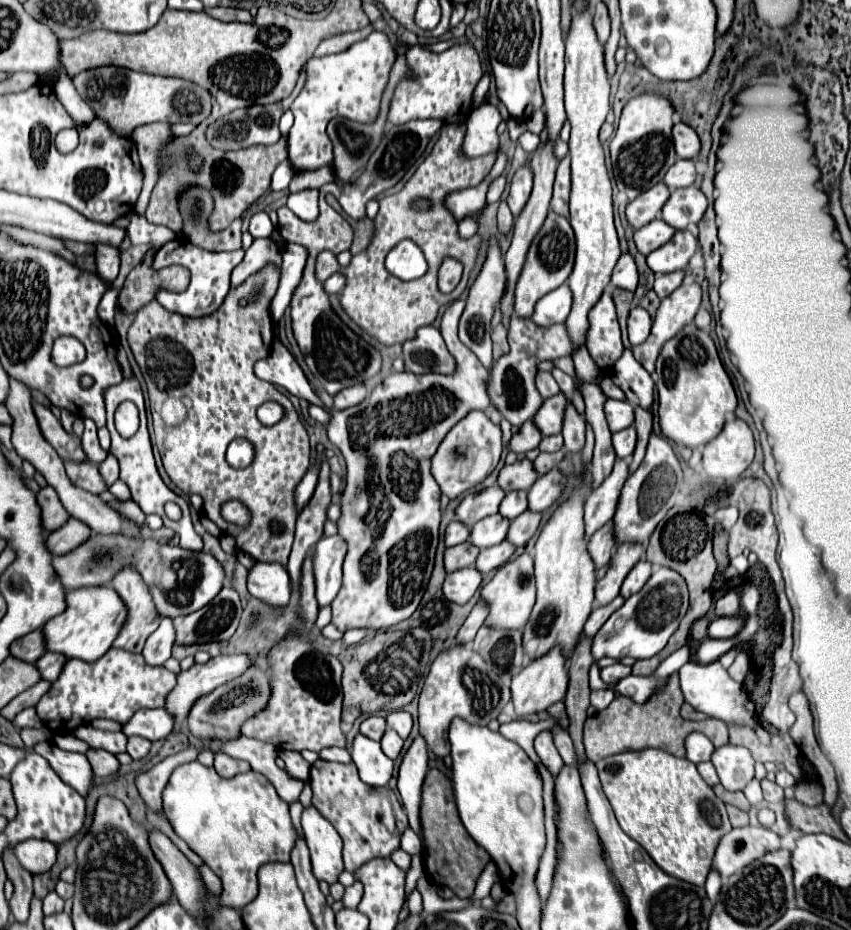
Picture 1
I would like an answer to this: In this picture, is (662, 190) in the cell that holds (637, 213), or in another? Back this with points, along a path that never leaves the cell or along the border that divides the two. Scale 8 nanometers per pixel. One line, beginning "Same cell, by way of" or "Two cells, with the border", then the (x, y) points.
Same cell, by way of (633, 211), (658, 199)

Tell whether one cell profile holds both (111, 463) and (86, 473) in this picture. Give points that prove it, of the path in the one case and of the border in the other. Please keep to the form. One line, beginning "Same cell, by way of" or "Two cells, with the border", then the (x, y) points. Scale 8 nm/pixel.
Two cells, with the border (97, 462), (98, 470), (102, 473), (102, 476), (104, 477), (106, 484), (109, 485)

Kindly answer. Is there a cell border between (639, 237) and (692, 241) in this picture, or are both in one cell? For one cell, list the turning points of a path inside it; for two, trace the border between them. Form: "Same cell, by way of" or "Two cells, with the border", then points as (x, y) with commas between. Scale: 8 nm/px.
Two cells, with the border (647, 257), (654, 250), (669, 242), (672, 236), (676, 235), (677, 231)

